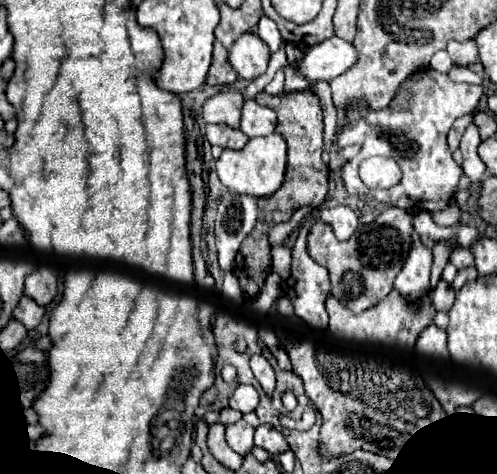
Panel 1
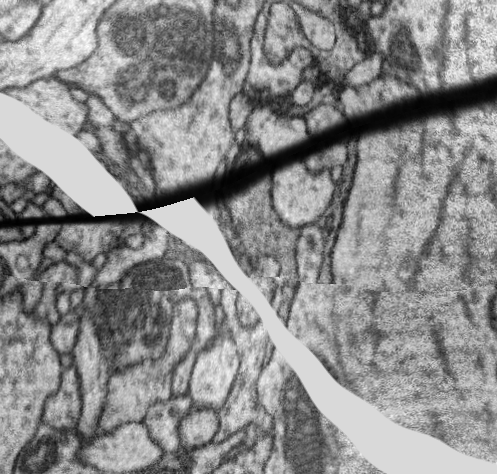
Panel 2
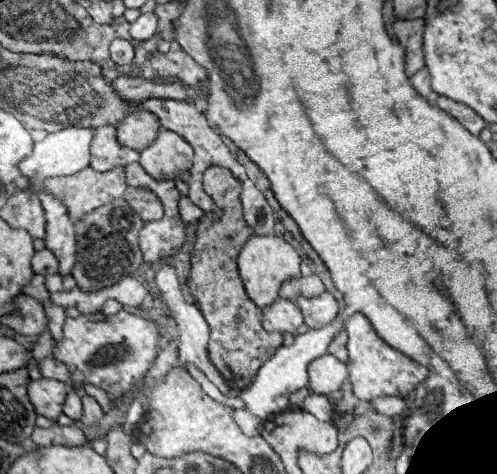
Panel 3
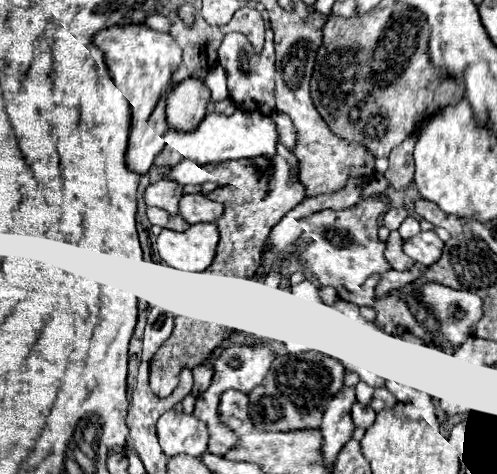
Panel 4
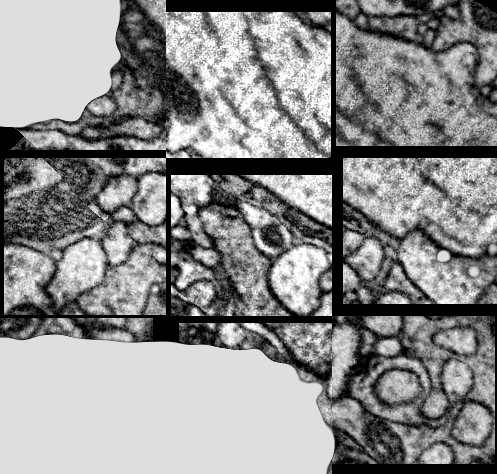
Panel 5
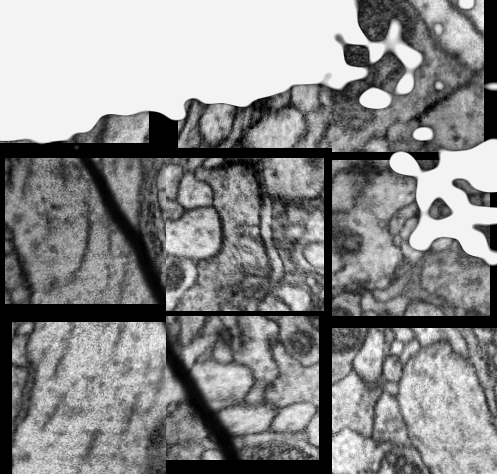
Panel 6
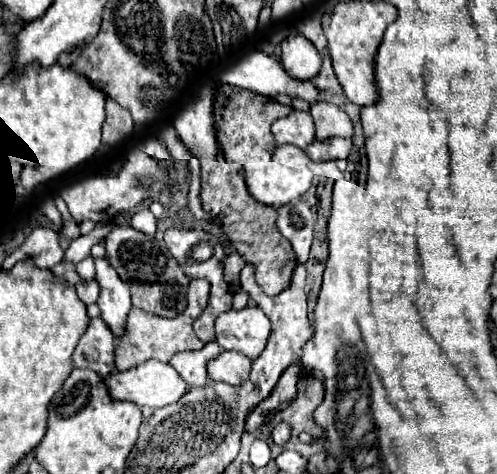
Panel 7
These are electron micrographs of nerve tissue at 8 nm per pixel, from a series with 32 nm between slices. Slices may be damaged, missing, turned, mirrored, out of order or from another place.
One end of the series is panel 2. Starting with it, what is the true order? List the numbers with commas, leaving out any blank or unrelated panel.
2, 3, 4, 7, 5, 6, 1

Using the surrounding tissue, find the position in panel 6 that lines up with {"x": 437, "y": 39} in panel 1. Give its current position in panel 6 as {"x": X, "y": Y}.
{"x": 375, "y": 121}

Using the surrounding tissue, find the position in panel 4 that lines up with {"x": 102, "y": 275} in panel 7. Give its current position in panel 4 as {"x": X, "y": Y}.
{"x": 350, "y": 398}

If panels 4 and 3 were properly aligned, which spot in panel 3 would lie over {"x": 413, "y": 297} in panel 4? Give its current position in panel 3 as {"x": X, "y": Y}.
{"x": 20, "y": 342}

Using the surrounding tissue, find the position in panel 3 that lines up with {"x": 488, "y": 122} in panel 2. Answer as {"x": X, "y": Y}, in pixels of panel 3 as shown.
{"x": 468, "y": 254}

